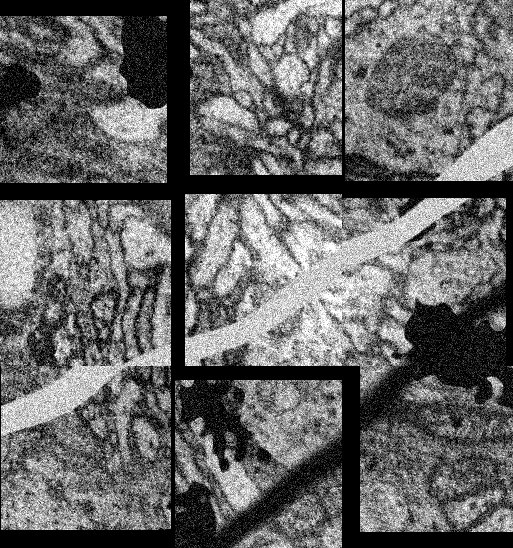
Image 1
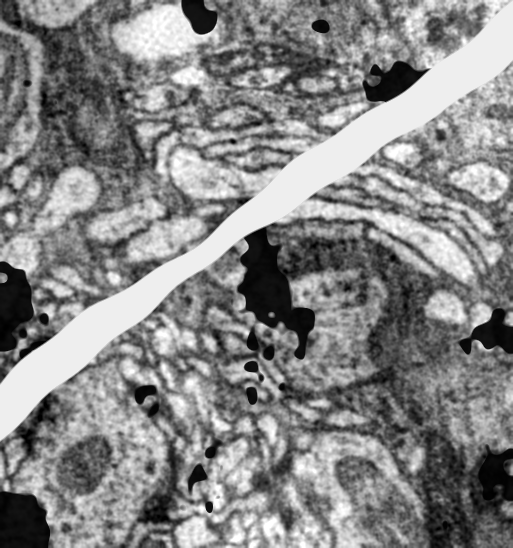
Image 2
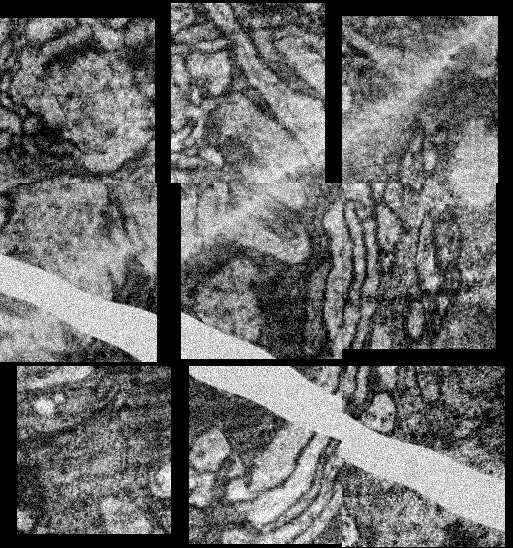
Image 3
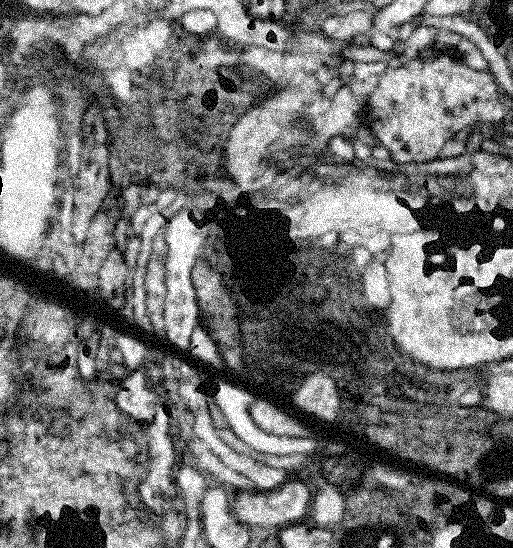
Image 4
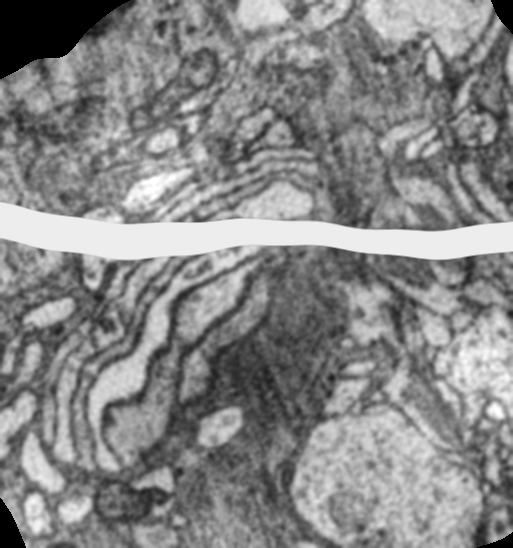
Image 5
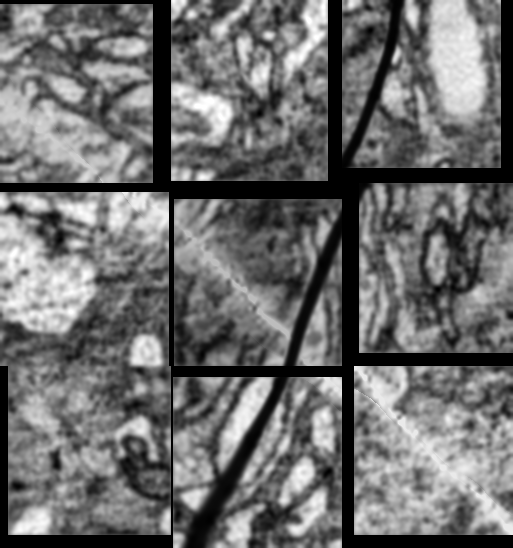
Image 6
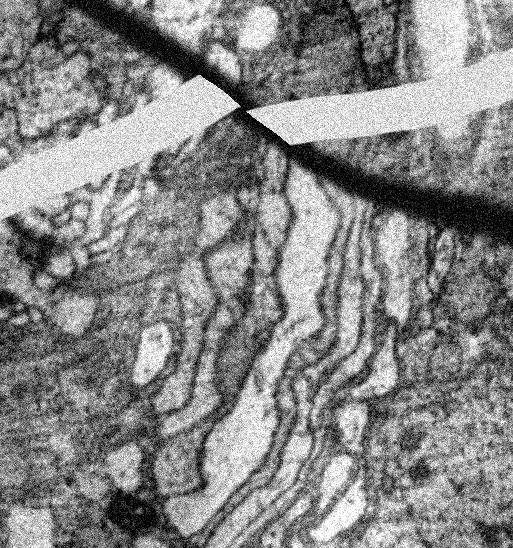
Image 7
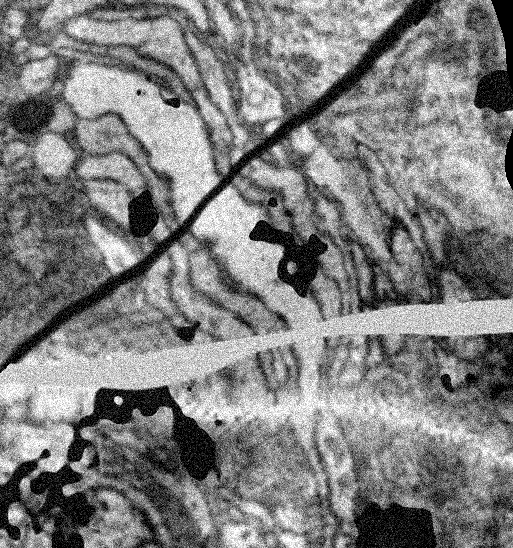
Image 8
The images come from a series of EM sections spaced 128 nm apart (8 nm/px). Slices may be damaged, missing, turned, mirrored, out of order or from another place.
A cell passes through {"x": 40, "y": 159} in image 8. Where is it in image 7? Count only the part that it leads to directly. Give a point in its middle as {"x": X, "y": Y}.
{"x": 124, "y": 465}

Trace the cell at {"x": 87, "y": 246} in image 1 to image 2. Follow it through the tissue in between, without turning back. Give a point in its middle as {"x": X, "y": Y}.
{"x": 157, "y": 98}

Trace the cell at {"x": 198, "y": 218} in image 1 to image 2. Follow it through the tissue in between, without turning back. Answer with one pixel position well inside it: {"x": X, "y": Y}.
{"x": 106, "y": 229}

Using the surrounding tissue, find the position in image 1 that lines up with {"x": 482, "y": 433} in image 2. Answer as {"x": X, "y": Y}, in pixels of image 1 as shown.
{"x": 430, "y": 457}

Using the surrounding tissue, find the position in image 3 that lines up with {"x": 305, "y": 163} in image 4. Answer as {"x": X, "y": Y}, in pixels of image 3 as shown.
{"x": 204, "y": 158}

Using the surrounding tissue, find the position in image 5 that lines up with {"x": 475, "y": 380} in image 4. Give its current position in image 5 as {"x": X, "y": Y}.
{"x": 296, "y": 546}

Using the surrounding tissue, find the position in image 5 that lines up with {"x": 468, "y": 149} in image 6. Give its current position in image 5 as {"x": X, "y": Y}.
{"x": 251, "y": 16}

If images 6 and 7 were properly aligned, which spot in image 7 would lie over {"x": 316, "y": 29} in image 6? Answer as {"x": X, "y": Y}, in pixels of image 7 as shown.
{"x": 282, "y": 22}

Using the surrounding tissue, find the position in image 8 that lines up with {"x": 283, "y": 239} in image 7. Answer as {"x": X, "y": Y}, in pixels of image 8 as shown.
{"x": 277, "y": 295}

